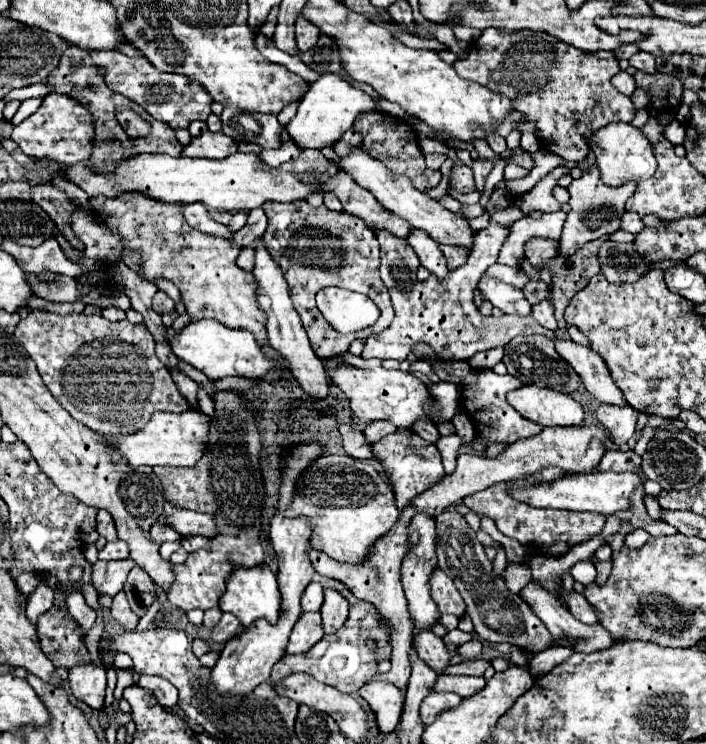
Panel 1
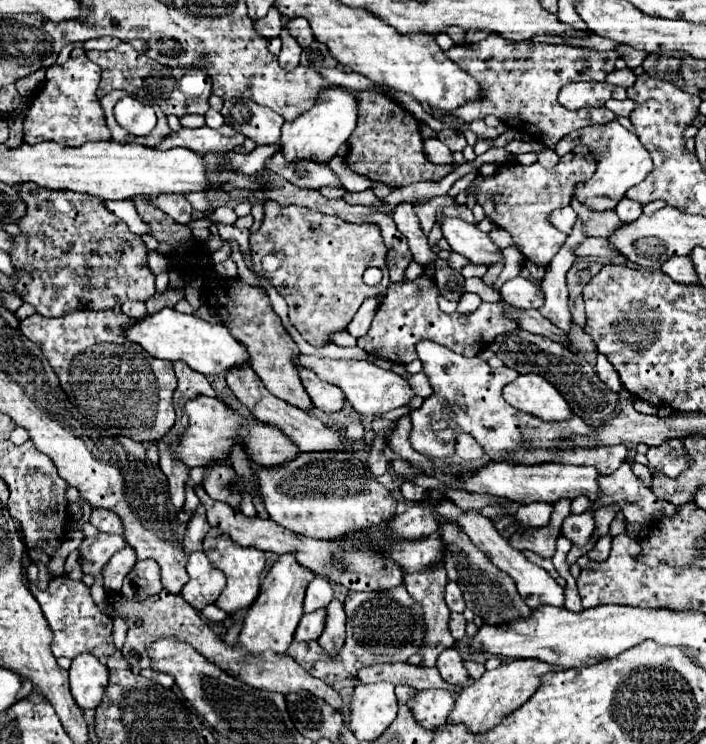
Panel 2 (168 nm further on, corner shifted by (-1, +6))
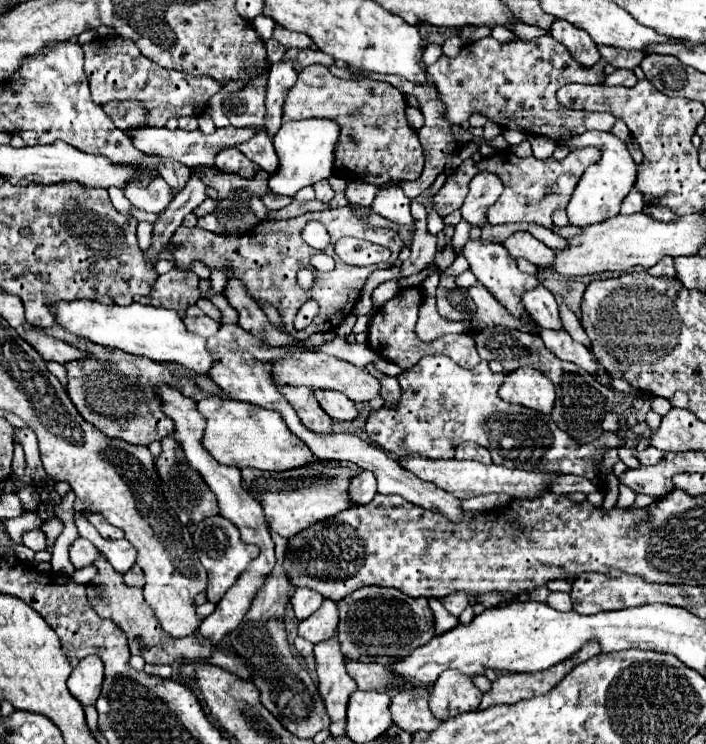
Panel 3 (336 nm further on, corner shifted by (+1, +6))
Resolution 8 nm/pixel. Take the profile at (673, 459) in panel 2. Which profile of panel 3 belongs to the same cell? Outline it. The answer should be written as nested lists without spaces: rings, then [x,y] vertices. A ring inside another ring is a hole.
[[[646,447],[644,451],[640,451],[636,457],[642,465],[656,465],[660,459],[662,459],[662,451],[658,451],[656,447]]]

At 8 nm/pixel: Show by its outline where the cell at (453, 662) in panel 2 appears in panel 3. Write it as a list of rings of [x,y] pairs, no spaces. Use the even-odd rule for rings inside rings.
[[[444,671],[430,693],[430,709],[440,719],[446,721],[460,713],[476,711],[480,705],[482,691],[456,671]]]

